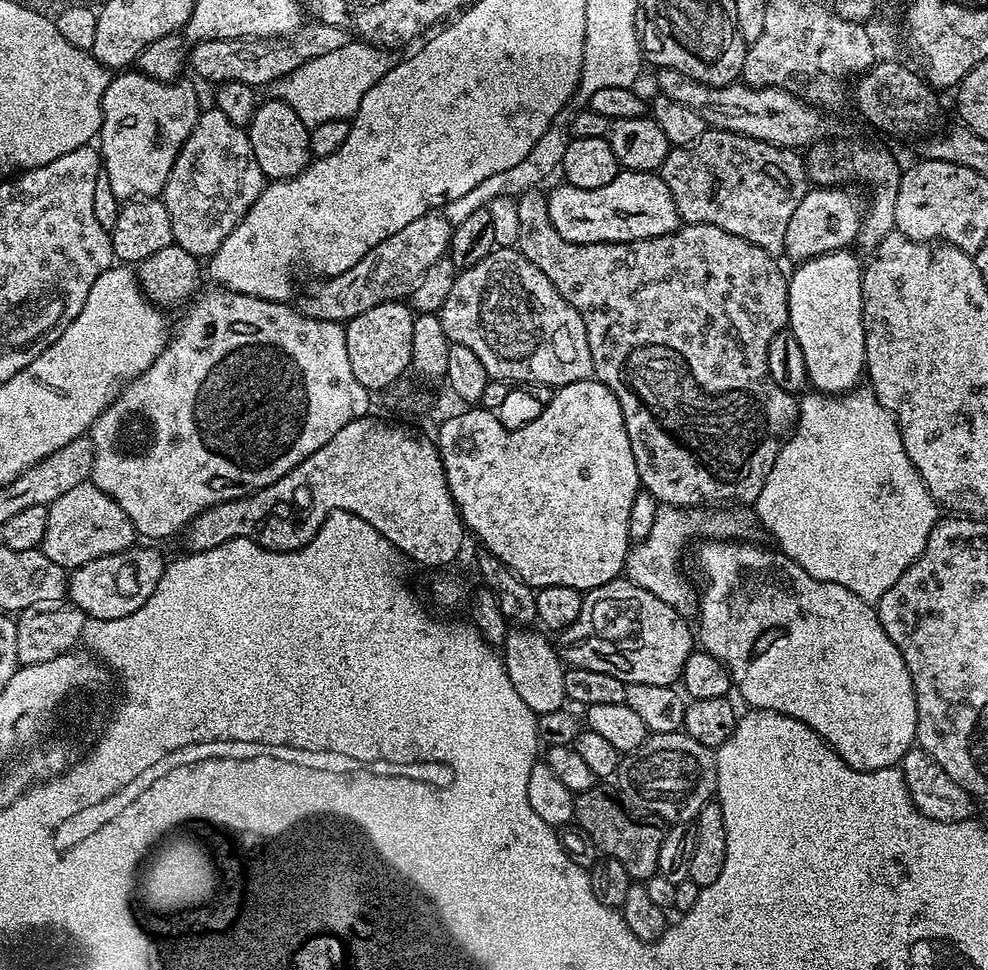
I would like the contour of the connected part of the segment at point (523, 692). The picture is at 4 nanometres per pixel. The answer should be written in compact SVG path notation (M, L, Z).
M509 629L502 645L502 659L507 670L508 682L515 693L521 695L524 705L529 706L533 715L549 713L565 705L565 664L559 656L559 651L542 636L541 631L528 634L525 629Z

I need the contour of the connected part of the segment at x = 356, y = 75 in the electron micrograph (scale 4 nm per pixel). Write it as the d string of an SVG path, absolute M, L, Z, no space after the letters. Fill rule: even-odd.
M353 42L330 54L307 60L305 64L298 66L298 70L276 81L275 99L286 101L309 130L322 122L348 120L356 115L366 90L370 90L374 82L387 74L390 59L384 52L387 51L381 50L372 42Z

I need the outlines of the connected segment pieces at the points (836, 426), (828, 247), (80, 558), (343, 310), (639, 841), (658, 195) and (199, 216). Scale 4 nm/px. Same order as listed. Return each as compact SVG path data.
M860 386L843 394L825 394L815 390L809 393L805 400L799 401L800 419L796 421L796 428L780 449L778 458L770 470L770 478L766 478L766 486L762 486L762 494L758 494L754 511L760 519L761 526L776 539L775 547L786 553L798 566L802 566L806 574L810 574L815 580L825 580L834 582L838 586L846 586L846 590L858 594L858 598L875 602L880 600L882 594L886 594L886 590L890 590L890 586L894 586L894 582L898 582L898 578L902 578L904 571L920 557L936 521L941 519L942 512L939 512L941 509L938 507L938 501L930 494L926 482L918 474L918 470L910 462L902 446L900 427L897 426L896 419L880 405L878 398L871 390Z
M840 186L809 187L802 202L798 202L798 210L794 210L794 215L790 218L783 255L789 256L792 262L803 262L827 252L847 249L851 245L848 243L857 239L866 211L862 200L860 204L859 198L848 192L851 191Z
M91 482L74 486L54 503L47 505L46 532L42 549L52 562L65 570L80 568L94 558L118 554L137 543L136 527L130 522L126 510L114 502L97 484Z
M436 210L422 218L414 218L414 222L398 230L398 234L390 234L386 242L378 242L378 246L374 246L374 250L370 250L362 262L354 262L350 270L342 270L342 274L337 276L312 278L301 292L299 289L294 300L295 307L303 316L347 325L349 320L358 318L358 314L374 310L374 306L400 302L411 297L416 283L424 277L426 270L430 270L434 262L449 255L453 227Z
M594 787L575 797L575 823L586 830L590 838L594 838L597 853L622 862L633 881L648 881L651 876L657 875L658 850L662 850L665 829L659 823L637 818L619 799L611 800L606 793L600 791L599 787Z
M620 170L612 181L598 189L578 189L567 182L560 182L552 193L547 193L546 199L554 230L575 244L633 244L635 240L653 240L675 232L682 224L663 176L655 172Z
M214 106L209 107L209 112L201 111L194 130L180 147L162 193L166 210L170 210L174 243L198 258L212 257L265 187L266 177L258 166L258 158L254 158L247 131L234 126Z

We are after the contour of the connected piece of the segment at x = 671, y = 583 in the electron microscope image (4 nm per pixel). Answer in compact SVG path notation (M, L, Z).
M664 506L661 512L652 520L648 533L641 544L633 543L628 556L624 560L623 575L633 584L642 586L642 590L650 590L654 598L662 598L670 607L676 609L681 616L688 618L697 611L698 592L692 589L692 584L684 580L680 573L680 559L684 556L684 547L695 536L723 540L725 538L740 538L744 532L744 520L736 510L713 510L708 506L694 508L674 508Z

